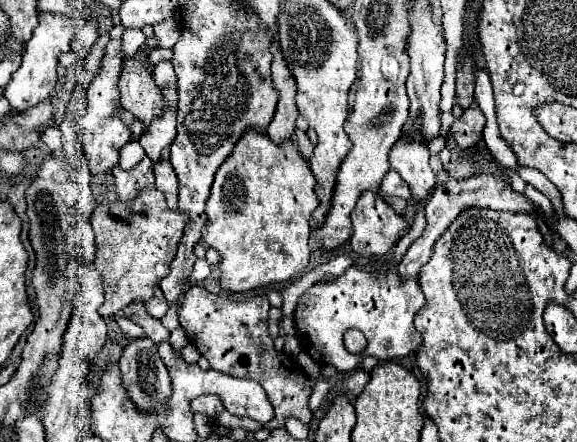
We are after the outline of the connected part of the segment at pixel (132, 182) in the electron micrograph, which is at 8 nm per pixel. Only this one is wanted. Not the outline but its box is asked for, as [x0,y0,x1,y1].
[113,157,155,201]

